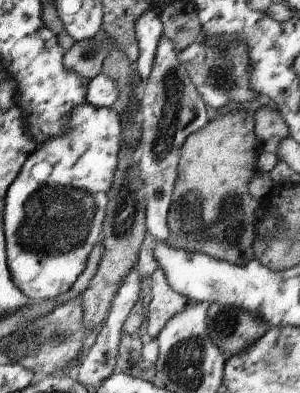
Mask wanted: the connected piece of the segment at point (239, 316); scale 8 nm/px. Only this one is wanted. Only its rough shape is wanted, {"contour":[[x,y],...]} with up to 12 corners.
{"contour":[[210,304],[210,338],[227,358],[269,330],[240,306]]}

